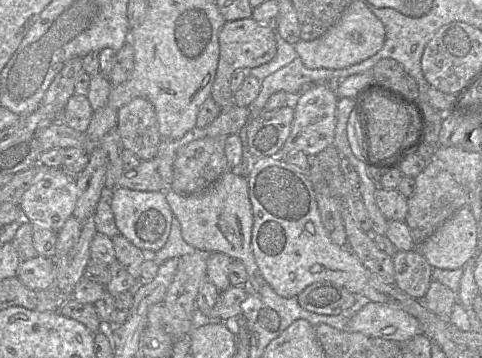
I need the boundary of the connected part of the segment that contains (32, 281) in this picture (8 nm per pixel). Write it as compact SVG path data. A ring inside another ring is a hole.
M37 256L22 260L16 270L16 277L30 289L47 289L56 282L56 259Z

